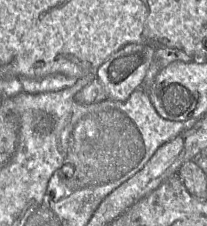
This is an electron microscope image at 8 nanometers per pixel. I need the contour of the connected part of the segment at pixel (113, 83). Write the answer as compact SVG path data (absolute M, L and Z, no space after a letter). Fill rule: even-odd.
M131 43L110 55L95 73L102 84L107 99L127 100L133 91L140 88L155 54L155 48L147 44Z

